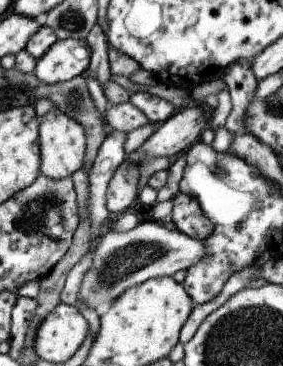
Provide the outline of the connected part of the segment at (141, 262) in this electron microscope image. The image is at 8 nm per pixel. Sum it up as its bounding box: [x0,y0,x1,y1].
[77,221,206,311]

